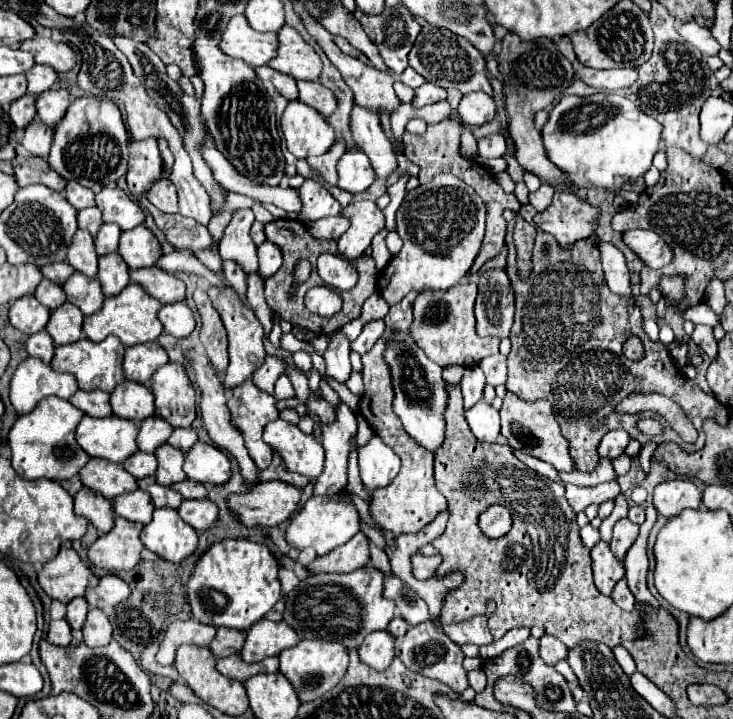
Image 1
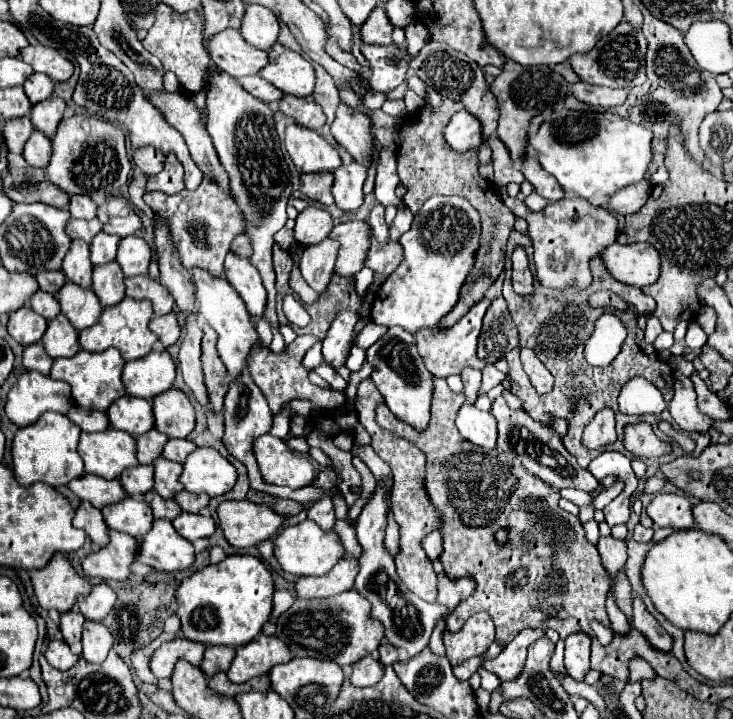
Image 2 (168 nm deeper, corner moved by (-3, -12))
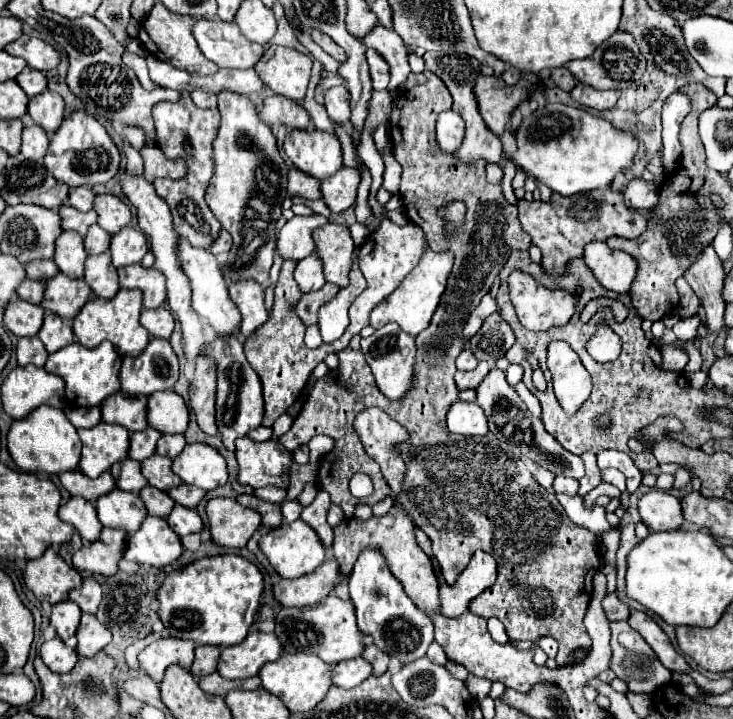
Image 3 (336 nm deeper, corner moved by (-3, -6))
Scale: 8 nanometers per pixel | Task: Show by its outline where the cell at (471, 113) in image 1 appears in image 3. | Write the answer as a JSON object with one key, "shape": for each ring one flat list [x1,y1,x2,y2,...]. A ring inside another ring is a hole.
{"shape":[[445,110,437,118,437,142,441,150,455,152,463,144,463,118,453,110]]}

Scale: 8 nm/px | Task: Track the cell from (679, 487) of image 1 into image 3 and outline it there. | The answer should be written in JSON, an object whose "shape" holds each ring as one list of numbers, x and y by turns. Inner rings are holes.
{"shape":[[651,490,639,500,641,520,653,530,677,530,683,524,681,502,665,490]]}

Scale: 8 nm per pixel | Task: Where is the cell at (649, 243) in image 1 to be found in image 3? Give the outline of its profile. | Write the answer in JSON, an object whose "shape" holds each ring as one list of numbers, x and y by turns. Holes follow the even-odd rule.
{"shape":[[605,242,587,244,583,258,593,270,595,278,613,292,627,292,639,268,631,254,625,254,623,250,611,250]]}

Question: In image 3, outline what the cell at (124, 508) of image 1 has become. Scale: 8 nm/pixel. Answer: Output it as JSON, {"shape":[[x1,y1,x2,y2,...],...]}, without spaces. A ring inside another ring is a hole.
{"shape":[[113,490,97,500,97,514,103,526,135,534,147,518,147,508,139,494]]}

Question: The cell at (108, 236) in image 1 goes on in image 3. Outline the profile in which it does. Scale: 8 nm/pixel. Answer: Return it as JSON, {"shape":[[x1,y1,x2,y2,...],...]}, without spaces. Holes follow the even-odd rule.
{"shape":[[93,224,85,236,85,252,87,254,103,254,109,250,111,234,103,230,99,224]]}

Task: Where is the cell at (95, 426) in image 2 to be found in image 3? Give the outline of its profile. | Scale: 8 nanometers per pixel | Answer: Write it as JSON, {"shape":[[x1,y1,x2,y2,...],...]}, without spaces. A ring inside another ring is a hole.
{"shape":[[67,406,65,416,69,418,71,424,75,424,77,428,91,428,97,426,101,422,101,410,95,408,79,408,79,406]]}

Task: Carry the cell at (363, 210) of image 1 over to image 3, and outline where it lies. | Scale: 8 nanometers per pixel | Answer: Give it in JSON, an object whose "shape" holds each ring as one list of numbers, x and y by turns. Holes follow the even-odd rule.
{"shape":[[327,222,315,230,313,238,315,252,323,258,323,274,327,282,345,288,349,282,349,270,355,252,355,242,349,234,349,228,345,224]]}

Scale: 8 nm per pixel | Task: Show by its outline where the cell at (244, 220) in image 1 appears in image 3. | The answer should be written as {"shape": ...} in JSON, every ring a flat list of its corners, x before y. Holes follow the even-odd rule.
{"shape":[[237,280,229,286,229,294,233,298,235,304,239,304,241,310,241,334,247,338,251,332,255,332,261,322,267,322,269,314,265,310,265,290,261,284,253,282,253,280]]}

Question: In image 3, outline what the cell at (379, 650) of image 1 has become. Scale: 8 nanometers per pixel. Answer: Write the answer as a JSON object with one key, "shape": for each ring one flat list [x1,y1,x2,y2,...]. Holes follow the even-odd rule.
{"shape":[[365,658,343,660,343,662,335,664,333,668,335,668,333,684,343,686,343,688,355,688,373,674,373,666]]}

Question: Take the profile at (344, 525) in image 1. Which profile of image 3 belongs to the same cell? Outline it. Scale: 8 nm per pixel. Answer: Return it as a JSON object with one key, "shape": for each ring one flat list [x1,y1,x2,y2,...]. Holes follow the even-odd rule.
{"shape":[[303,520,295,522,283,522,279,528,273,528,259,540,261,550,269,558,271,566,283,576,283,578,299,578,303,574,309,574,317,566,321,566,327,560,327,548,323,546,317,532]]}

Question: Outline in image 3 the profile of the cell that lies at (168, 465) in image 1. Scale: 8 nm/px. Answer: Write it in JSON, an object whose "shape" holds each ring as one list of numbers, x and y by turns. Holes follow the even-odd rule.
{"shape":[[153,454,151,458,143,460,143,476,147,478,147,482,159,490,171,490,175,486,181,484,181,478,171,470,171,464,173,460,167,458,167,456,159,456,159,454]]}

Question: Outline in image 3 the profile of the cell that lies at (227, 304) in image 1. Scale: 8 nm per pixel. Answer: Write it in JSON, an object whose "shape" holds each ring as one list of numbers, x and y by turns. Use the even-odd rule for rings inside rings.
{"shape":[[179,240,179,258,181,258,181,266,183,272,189,276,191,280,191,290,193,290,193,308,195,312,205,318,209,322,209,326,215,330,215,334,219,338,223,336,235,336,239,334,239,324,241,324,241,312,235,306,235,302,231,300,229,292,227,292,227,284,225,278,217,266,215,256,209,250,201,250,201,248,193,248,187,240]]}

